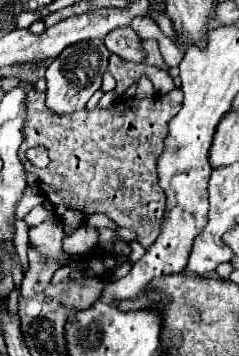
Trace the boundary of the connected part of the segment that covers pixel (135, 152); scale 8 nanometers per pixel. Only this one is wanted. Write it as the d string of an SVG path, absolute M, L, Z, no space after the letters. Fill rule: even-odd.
M33 85L27 87L29 95L29 115L25 123L25 143L19 149L21 161L25 161L25 169L35 173L39 177L41 189L45 197L53 203L57 217L63 225L81 225L85 221L85 215L89 213L105 213L111 217L119 227L127 227L135 231L137 241L147 249L159 235L159 227L163 221L165 211L165 193L159 187L157 181L157 157L161 153L161 143L165 139L167 123L177 115L183 103L181 89L173 89L165 95L153 95L149 99L119 99L115 105L107 109L93 109L93 111L77 111L73 115L57 117L45 107L45 95L37 93ZM31 145L47 145L49 147L49 159L51 163L43 169L31 165L31 161L25 157L27 149Z

